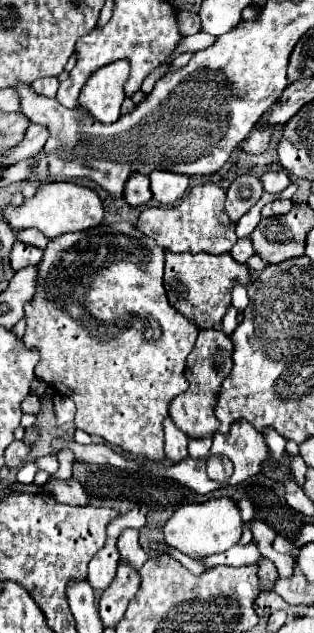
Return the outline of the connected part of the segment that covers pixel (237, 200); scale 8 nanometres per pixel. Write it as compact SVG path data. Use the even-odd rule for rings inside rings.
M238 175L226 191L226 213L232 221L238 221L252 205L258 203L264 189L258 177Z

